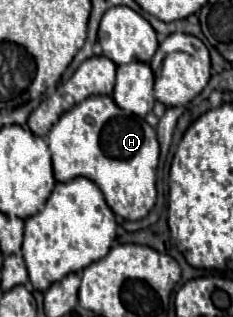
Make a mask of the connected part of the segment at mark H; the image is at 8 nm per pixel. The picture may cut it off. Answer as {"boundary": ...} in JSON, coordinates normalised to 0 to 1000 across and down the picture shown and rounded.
{"boundary":[[[403,300],[283,350],[206,426],[232,558],[275,577],[318,558],[403,571],[472,659],[549,691],[618,691],[670,640],[674,423],[609,369],[506,344],[464,300]]]}

